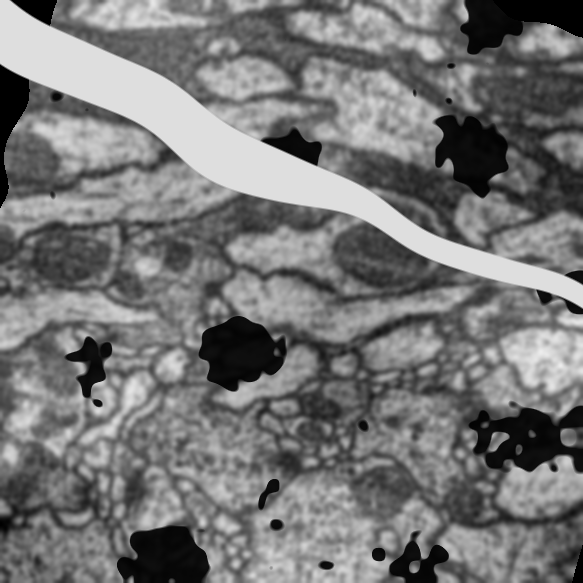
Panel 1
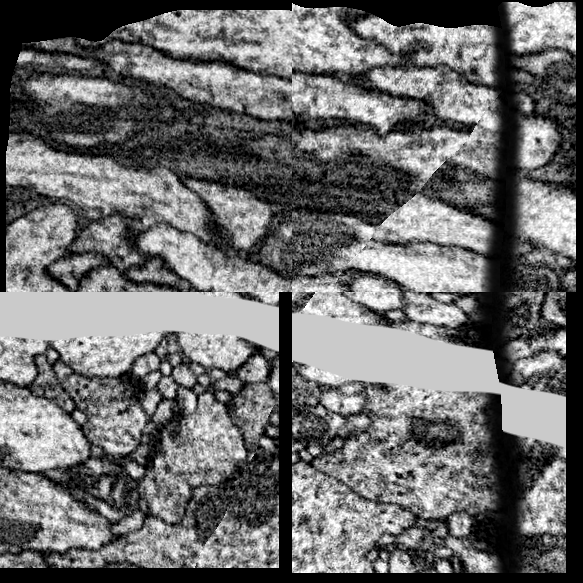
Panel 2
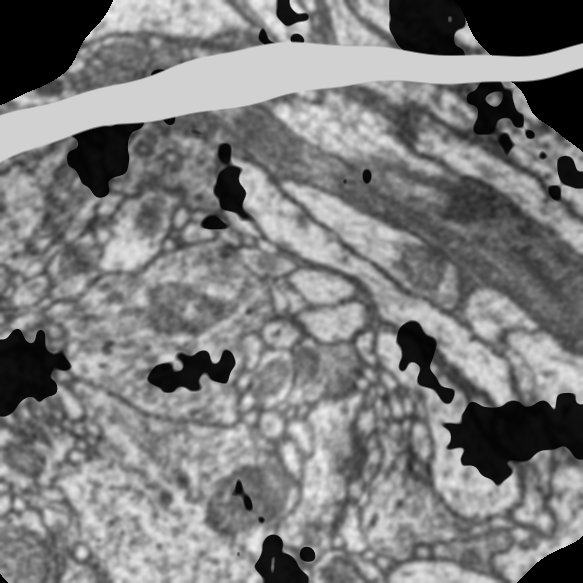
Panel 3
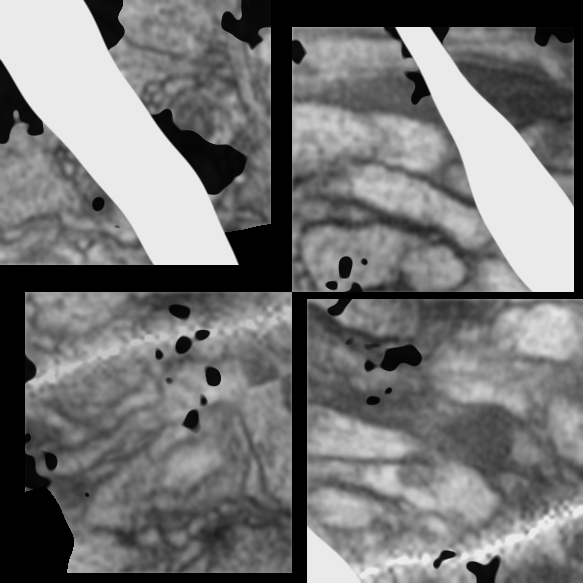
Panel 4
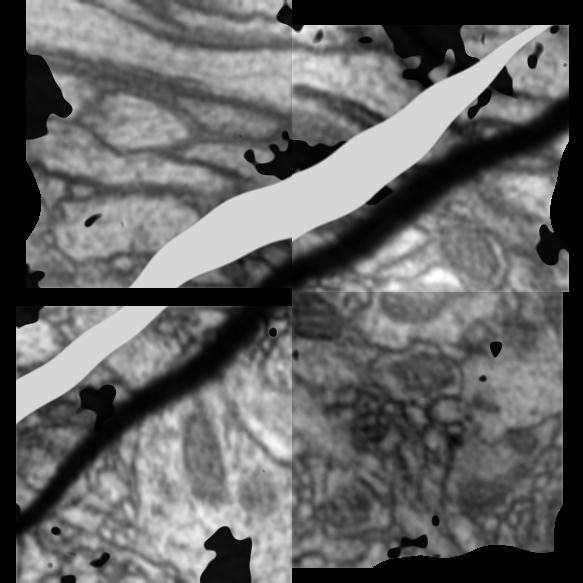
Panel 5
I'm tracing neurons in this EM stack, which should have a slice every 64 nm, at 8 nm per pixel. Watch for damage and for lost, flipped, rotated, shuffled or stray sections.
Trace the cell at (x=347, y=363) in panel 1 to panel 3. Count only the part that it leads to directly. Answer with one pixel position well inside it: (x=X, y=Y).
(x=363, y=340)

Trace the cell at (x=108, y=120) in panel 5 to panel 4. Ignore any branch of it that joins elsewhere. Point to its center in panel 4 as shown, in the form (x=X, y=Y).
(x=415, y=146)

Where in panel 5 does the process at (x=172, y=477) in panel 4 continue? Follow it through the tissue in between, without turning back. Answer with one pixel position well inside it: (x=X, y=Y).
(x=111, y=487)

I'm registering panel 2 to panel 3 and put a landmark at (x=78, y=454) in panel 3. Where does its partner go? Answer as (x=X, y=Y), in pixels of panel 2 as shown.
(x=384, y=565)

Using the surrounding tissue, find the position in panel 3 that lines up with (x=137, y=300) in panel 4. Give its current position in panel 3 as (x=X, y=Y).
(x=366, y=471)

